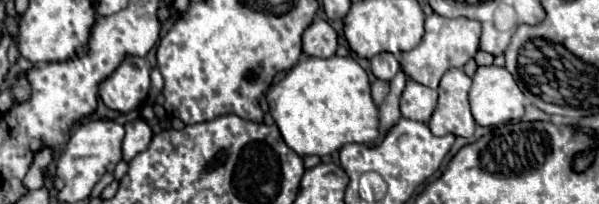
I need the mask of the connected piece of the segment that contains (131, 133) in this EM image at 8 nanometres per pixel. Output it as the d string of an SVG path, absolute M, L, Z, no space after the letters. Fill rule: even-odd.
M144 119L128 121L124 127L126 127L126 137L122 143L122 153L124 153L124 161L130 161L134 155L138 155L150 145L152 129Z

